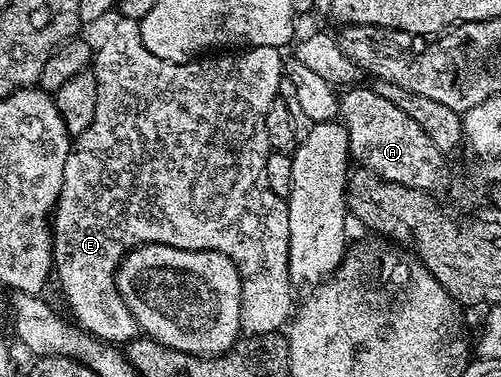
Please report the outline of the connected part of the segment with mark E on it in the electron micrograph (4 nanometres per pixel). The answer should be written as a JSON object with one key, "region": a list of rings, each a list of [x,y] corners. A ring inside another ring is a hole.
{"region":[[[126,17],[126,29],[115,29],[111,24],[109,30],[114,33],[114,37],[106,33],[110,41],[104,37],[101,38],[101,42],[106,44],[106,49],[98,45],[92,57],[92,72],[96,79],[96,115],[92,115],[92,123],[88,131],[84,131],[73,142],[68,163],[64,163],[64,183],[58,196],[58,204],[54,206],[52,214],[54,251],[52,271],[56,281],[58,277],[58,283],[66,295],[66,301],[74,312],[73,320],[93,337],[98,337],[107,343],[125,343],[139,336],[140,330],[136,319],[132,311],[128,311],[128,307],[123,305],[122,296],[118,294],[116,284],[118,264],[126,258],[126,254],[131,249],[137,249],[140,245],[167,245],[188,251],[205,251],[205,253],[216,251],[228,255],[228,259],[232,259],[232,263],[242,277],[243,330],[250,335],[279,332],[291,320],[292,310],[296,305],[295,290],[291,286],[288,275],[288,207],[285,200],[277,197],[263,181],[266,158],[272,152],[268,143],[268,131],[264,127],[264,119],[268,107],[272,107],[272,103],[278,97],[278,88],[284,76],[284,57],[281,57],[283,54],[272,47],[255,45],[245,51],[226,51],[221,55],[206,55],[201,59],[191,59],[184,63],[170,62],[166,65],[166,97],[142,97],[142,85],[146,85],[146,73],[150,73],[150,65],[142,65],[142,61],[150,61],[152,51],[148,51],[148,47],[144,47],[140,39],[138,22]],[[122,61],[130,61],[130,65],[122,69]],[[102,93],[134,93],[134,97],[102,97]]]}

